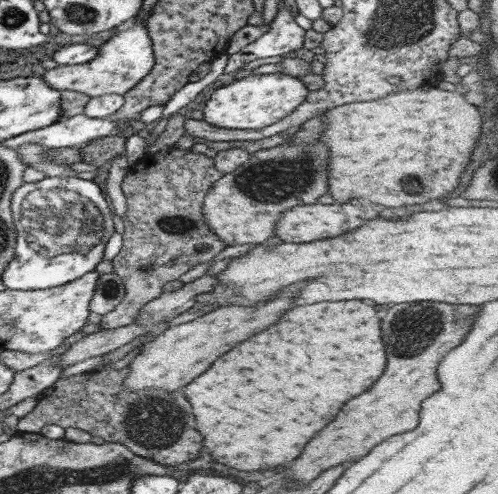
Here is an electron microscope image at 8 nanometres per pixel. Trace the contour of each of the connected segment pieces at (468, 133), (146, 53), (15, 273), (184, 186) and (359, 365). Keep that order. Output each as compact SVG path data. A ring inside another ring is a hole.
M433 86L429 89L397 89L397 92L387 94L381 100L337 106L325 114L325 122L327 128L321 136L321 142L329 146L329 194L337 202L357 196L386 208L423 204L441 198L441 192L447 194L451 188L455 188L457 174L463 172L475 140L481 134L481 116L477 108L467 104L460 92ZM431 180L435 180L435 186L429 184Z
M145 19L141 22L126 23L117 29L117 32L109 39L97 43L97 53L89 62L81 64L67 64L47 69L41 75L41 79L49 87L61 91L81 92L88 97L101 96L103 94L118 94L123 96L137 82L141 81L149 73L155 64L151 40L145 30Z
M46 177L34 183L23 183L17 188L9 203L15 231L13 260L2 273L1 284L9 290L36 291L61 286L94 271L102 260L105 243L114 231L109 204L104 196L97 182L76 177Z
M169 148L165 153L145 153L127 171L120 184L128 208L121 218L122 245L110 262L114 274L123 283L124 295L111 312L100 318L99 330L131 324L141 307L162 293L163 284L177 280L178 276L209 261L226 247L209 229L201 213L204 197L221 175L222 172L204 154L174 148ZM145 263L152 267L148 275L138 271Z
M359 300L317 302L291 308L275 326L219 356L217 362L183 388L183 394L191 404L195 428L203 434L205 448L225 458L227 464L223 466L259 472L259 468L269 470L297 458L311 436L325 428L349 398L365 392L381 376L383 368L385 348L377 312Z

